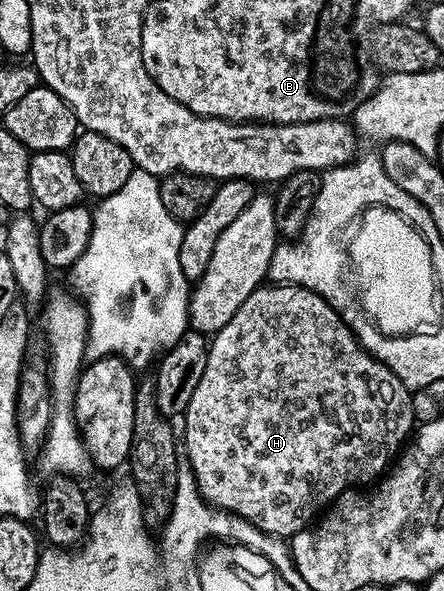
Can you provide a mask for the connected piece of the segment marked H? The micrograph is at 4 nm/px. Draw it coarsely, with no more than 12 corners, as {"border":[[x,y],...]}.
{"border":[[319,294],[208,341],[183,456],[292,538],[372,485],[413,392]]}

